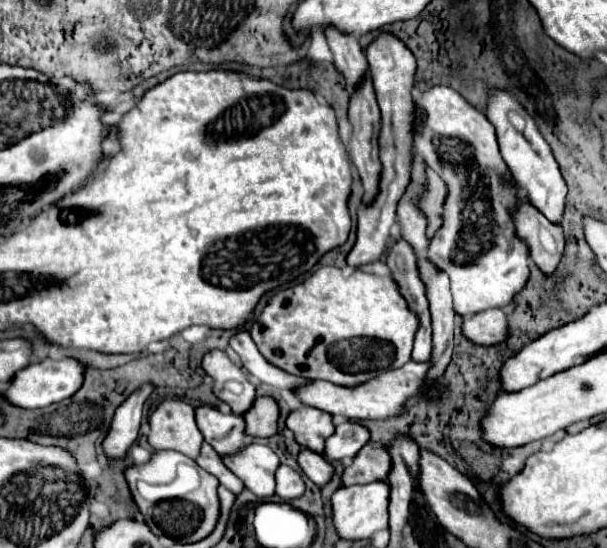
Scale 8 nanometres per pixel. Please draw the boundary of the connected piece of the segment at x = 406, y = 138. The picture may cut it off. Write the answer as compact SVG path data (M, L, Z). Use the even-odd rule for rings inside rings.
M382 33L370 47L366 49L366 57L370 63L370 79L374 85L374 93L380 105L382 113L382 129L378 135L380 143L380 191L378 197L374 197L374 203L362 205L358 209L358 239L354 249L348 253L348 265L360 267L372 261L378 261L382 253L386 251L390 229L396 223L396 207L402 199L402 193L406 193L406 187L410 185L410 169L414 161L414 141L412 141L412 129L414 129L414 73L416 73L416 57L412 51L394 35Z

